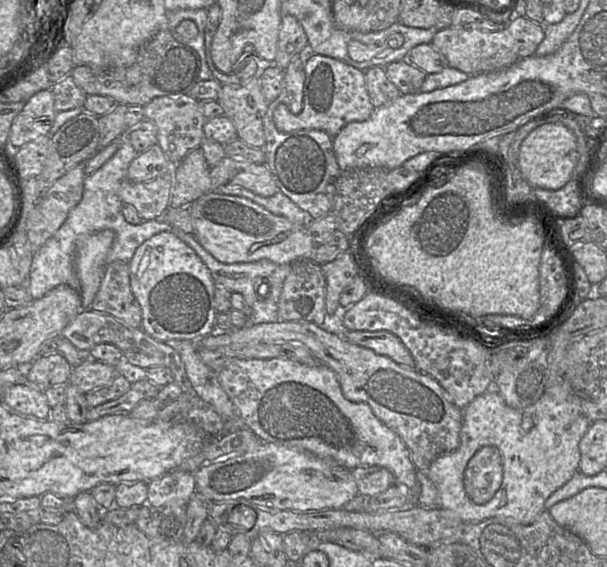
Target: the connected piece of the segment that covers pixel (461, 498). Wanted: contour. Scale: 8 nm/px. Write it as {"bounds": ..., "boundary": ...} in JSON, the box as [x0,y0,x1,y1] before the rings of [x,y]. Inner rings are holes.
{"bounds":[426,383,591,523],"boundary":[[[568,383],[546,388],[537,402],[523,409],[508,406],[493,386],[463,409],[459,446],[438,456],[426,470],[438,490],[439,507],[450,510],[467,523],[492,517],[533,523],[545,510],[544,503],[549,496],[579,471],[579,442],[591,423]]]}

